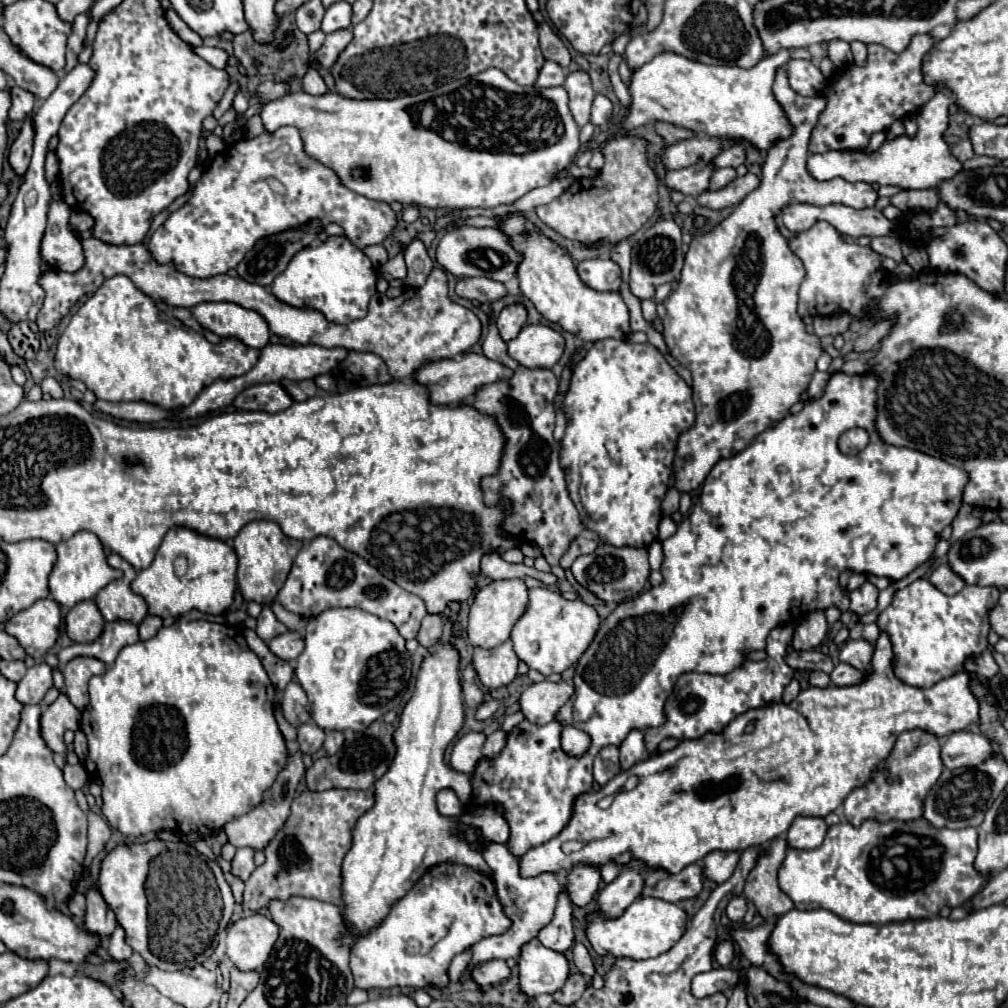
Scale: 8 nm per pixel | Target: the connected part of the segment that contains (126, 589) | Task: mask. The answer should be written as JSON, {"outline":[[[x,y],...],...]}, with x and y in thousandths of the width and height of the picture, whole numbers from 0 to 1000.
{"outline":[[[110,550],[106,558],[110,563],[120,565],[122,571],[116,575],[110,575],[104,583],[98,585],[94,593],[102,613],[108,617],[128,615],[128,617],[138,619],[146,611],[146,599],[138,589],[130,585],[130,577],[136,573],[134,563],[116,550]]]}

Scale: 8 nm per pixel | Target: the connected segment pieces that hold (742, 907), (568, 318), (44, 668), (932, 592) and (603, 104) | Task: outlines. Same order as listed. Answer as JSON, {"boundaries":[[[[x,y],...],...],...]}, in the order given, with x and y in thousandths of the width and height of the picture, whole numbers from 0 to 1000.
{"boundaries":[[[[727,889],[719,901],[725,915],[735,915],[741,905],[741,893],[737,889]]],[[[517,210],[503,212],[501,218],[493,216],[495,228],[505,236],[507,244],[519,254],[513,262],[515,288],[525,296],[531,306],[545,319],[555,321],[559,327],[570,331],[578,339],[594,339],[600,335],[622,335],[624,327],[624,308],[612,290],[592,290],[578,282],[572,272],[566,252],[543,236],[531,222],[527,222]]],[[[35,659],[27,665],[25,673],[21,677],[17,677],[17,687],[15,692],[21,698],[41,698],[47,685],[53,681],[53,673],[51,673],[51,661],[47,659]]],[[[918,573],[908,575],[896,585],[890,585],[884,601],[876,605],[868,617],[886,639],[888,669],[898,679],[922,683],[932,675],[955,665],[955,655],[959,651],[971,649],[981,641],[981,607],[989,595],[989,583],[957,581],[947,591],[939,591]]],[[[590,95],[588,107],[586,107],[586,121],[590,125],[600,125],[606,119],[606,101],[600,95]]]]}

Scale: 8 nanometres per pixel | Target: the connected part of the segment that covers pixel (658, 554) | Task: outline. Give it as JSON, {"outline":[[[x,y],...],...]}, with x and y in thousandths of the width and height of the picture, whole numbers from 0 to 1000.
{"outline":[[[650,536],[650,538],[642,544],[642,548],[644,548],[644,560],[646,560],[646,563],[648,563],[648,565],[654,565],[654,563],[656,563],[656,558],[658,558],[656,538]]]}

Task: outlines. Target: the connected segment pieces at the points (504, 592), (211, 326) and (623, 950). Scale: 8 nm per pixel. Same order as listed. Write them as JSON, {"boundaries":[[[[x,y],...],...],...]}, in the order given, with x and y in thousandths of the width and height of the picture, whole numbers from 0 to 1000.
{"boundaries":[[[[491,575],[473,585],[469,601],[465,605],[465,637],[471,643],[491,643],[505,633],[505,627],[523,603],[523,581],[519,575]]],[[[203,300],[189,306],[201,327],[219,335],[237,335],[249,345],[261,345],[267,339],[265,319],[251,308],[243,308],[229,300]]],[[[634,891],[634,897],[620,901],[616,911],[604,911],[596,903],[588,903],[580,909],[580,927],[588,942],[594,948],[640,952],[662,944],[680,925],[682,907],[672,899],[656,891]]]]}

